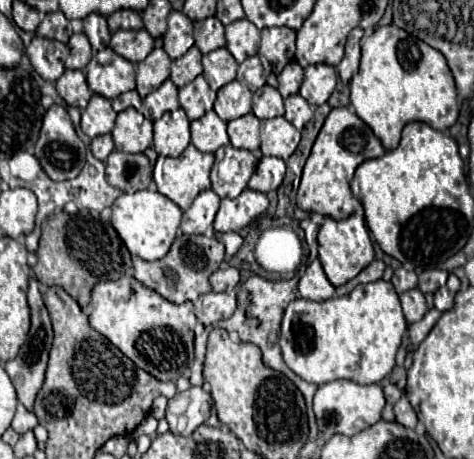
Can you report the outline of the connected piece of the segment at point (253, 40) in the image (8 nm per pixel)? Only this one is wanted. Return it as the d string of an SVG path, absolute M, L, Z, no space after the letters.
M248 19L234 21L226 25L226 49L234 55L236 63L242 63L246 57L256 55L260 47L260 31Z

